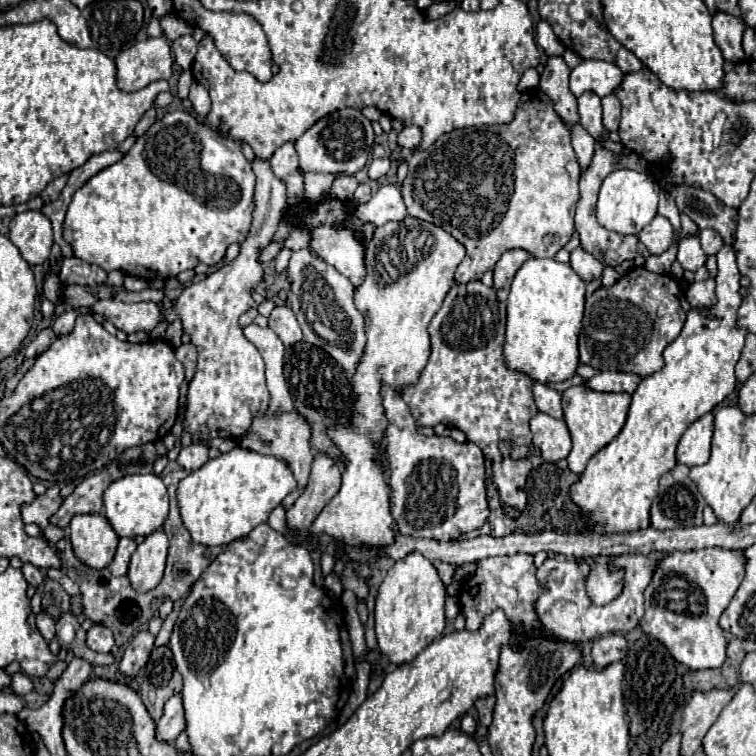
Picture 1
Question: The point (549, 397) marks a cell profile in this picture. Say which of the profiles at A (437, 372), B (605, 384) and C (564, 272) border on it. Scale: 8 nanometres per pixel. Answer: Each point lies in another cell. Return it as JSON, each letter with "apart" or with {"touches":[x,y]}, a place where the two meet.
{"A":{"touches":[533,398]},"B":"apart","C":{"touches":[542,383]}}

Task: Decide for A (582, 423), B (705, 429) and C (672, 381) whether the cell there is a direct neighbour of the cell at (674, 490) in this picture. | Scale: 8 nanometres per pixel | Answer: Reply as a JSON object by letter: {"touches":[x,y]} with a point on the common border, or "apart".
{"A":"apart","B":{"touches":[686,465]},"C":{"touches":[658,491]}}

